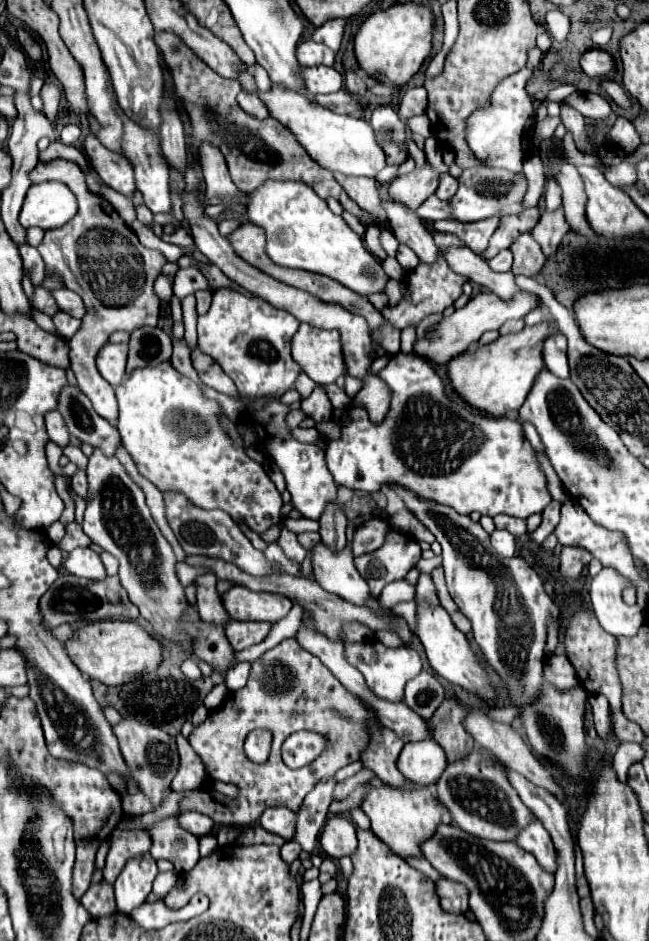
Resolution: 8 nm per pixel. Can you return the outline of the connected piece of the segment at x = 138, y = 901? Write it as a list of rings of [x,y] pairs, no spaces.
[[[149,853],[129,859],[115,881],[117,911],[129,915],[135,907],[143,905],[147,895],[151,893],[151,883],[155,875],[157,865]]]

